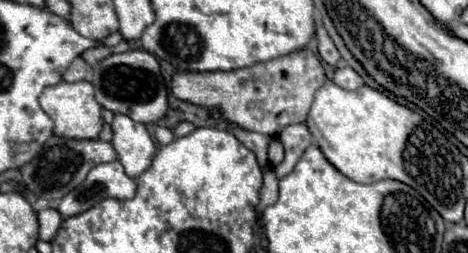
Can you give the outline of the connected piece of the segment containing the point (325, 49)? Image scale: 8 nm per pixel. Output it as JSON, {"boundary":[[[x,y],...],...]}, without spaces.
{"boundary":[[[318,21],[316,37],[318,37],[318,51],[320,51],[320,57],[322,57],[322,59],[332,67],[332,69],[336,69],[336,61],[340,59],[340,53],[336,51],[332,39],[326,35],[326,31],[324,31],[324,27],[322,27],[320,21]]]}

